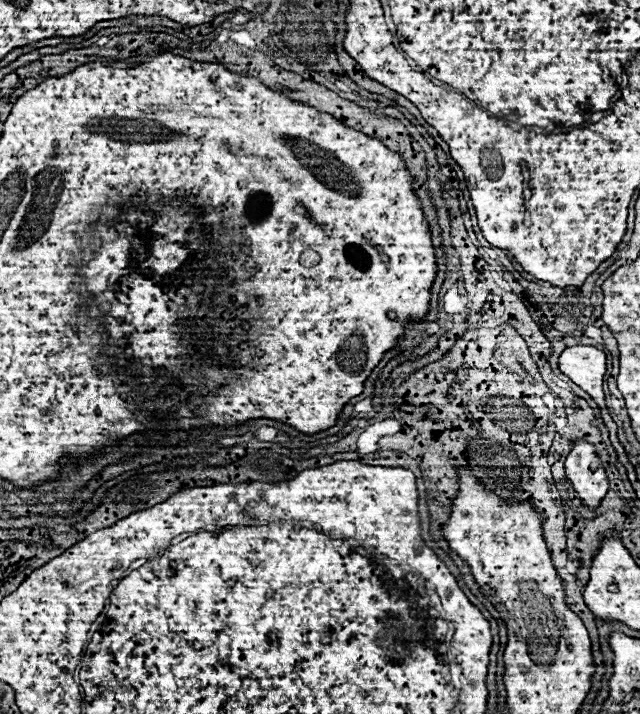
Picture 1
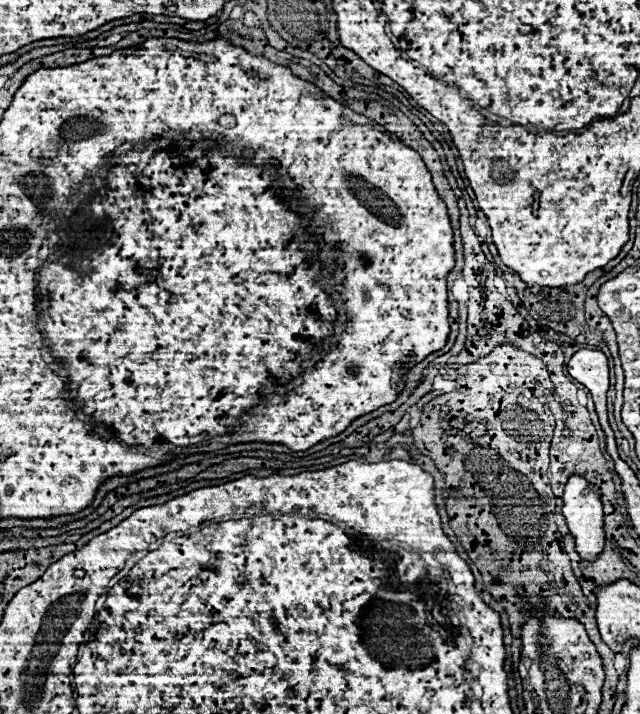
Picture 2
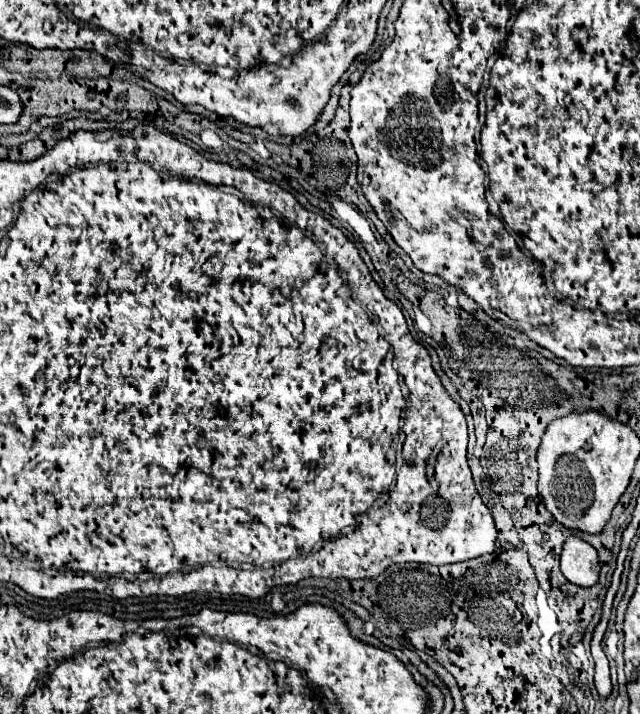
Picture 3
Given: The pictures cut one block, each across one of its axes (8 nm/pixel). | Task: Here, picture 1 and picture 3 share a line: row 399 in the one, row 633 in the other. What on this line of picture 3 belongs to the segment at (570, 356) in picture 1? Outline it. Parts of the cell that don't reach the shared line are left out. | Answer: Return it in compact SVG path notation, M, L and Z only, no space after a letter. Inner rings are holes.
M602 606L602 618L598 622L598 626L594 628L594 636L592 636L592 658L596 662L596 674L594 674L594 684L600 696L608 696L612 692L612 682L610 682L610 668L608 668L608 658L602 650L602 638L606 632L606 622L610 618L610 610L612 606Z

